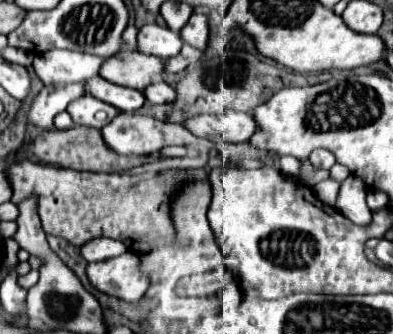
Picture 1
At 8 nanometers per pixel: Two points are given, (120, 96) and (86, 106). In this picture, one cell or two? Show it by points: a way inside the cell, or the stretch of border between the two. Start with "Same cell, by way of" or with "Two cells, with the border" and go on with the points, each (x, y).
Two cells, with the border (88, 94), (105, 103), (109, 103), (109, 105), (113, 105), (120, 112)

